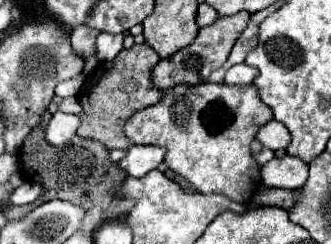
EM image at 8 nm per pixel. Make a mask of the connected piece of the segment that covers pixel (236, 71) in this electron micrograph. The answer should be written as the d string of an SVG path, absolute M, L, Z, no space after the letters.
M235 64L235 66L231 66L231 70L227 72L227 76L225 76L225 84L251 84L253 80L255 80L255 76L257 76L257 70L253 70L251 66L247 66L247 64Z

